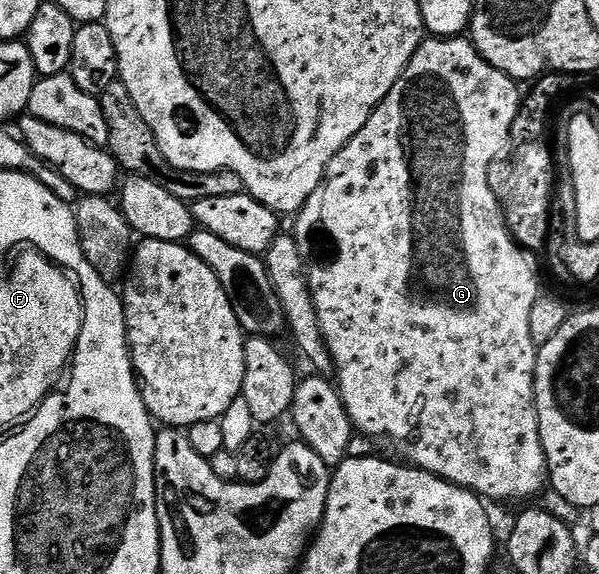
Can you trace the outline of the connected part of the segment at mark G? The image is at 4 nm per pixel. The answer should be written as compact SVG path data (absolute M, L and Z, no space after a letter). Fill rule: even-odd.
M423 39L422 45L419 46L414 57L408 62L408 66L402 72L402 77L396 82L396 86L392 86L390 93L378 103L378 107L375 108L374 113L368 118L364 130L360 130L360 134L353 136L340 150L340 154L336 154L336 158L332 158L332 162L326 171L326 177L322 179L320 186L316 186L316 190L312 190L312 198L308 198L308 202L304 202L302 209L293 217L294 229L292 229L294 241L296 246L300 248L300 254L305 264L306 279L310 282L312 302L316 306L316 318L320 318L320 330L324 334L326 345L332 354L332 362L334 363L334 371L336 373L336 387L340 398L344 402L344 406L348 410L348 418L353 422L355 429L361 435L363 432L366 436L387 436L390 440L411 439L406 444L407 458L405 457L405 459L413 467L420 468L424 472L431 472L432 475L439 476L441 480L446 480L450 484L467 488L468 491L476 493L477 496L481 496L487 501L530 500L542 487L545 489L548 484L546 455L544 454L544 446L540 442L540 422L538 421L538 411L534 405L534 371L536 370L538 348L532 342L532 329L528 326L529 318L532 315L532 306L536 306L540 295L540 289L538 289L538 268L534 265L533 258L526 253L529 251L511 236L510 229L506 227L506 220L502 216L502 207L499 206L498 199L494 193L492 171L490 172L494 159L502 151L505 153L511 147L516 114L520 107L520 91L518 92L518 88L519 85L511 76L504 75L500 70L496 70L496 66L489 64L474 49L474 45L470 43L469 39Z

